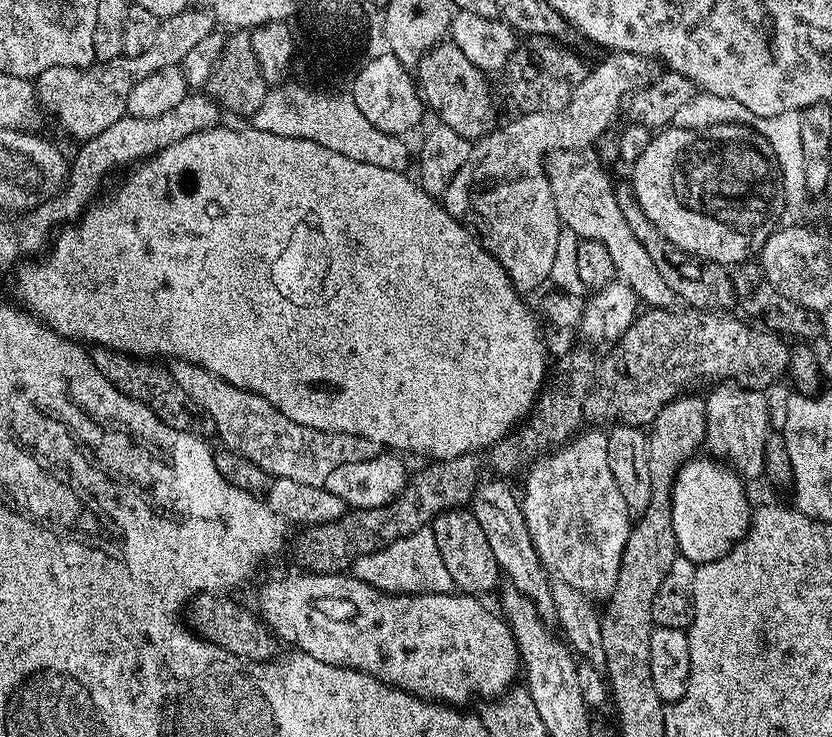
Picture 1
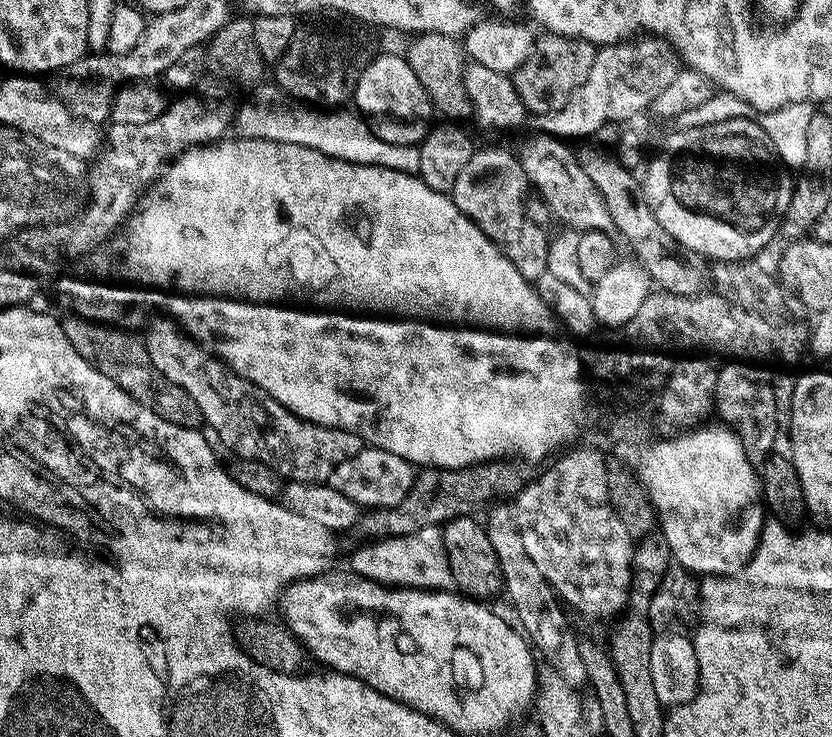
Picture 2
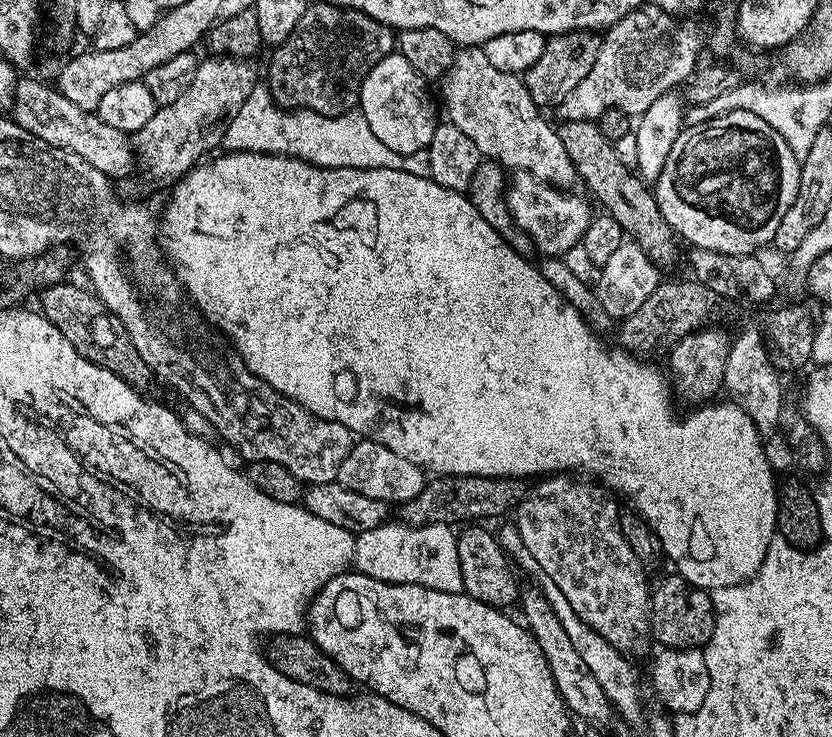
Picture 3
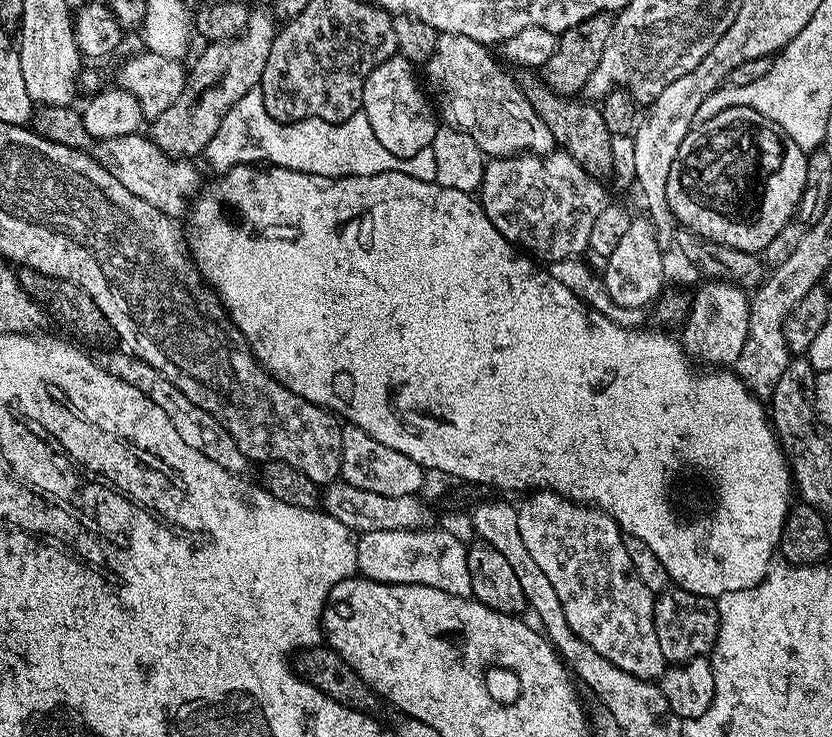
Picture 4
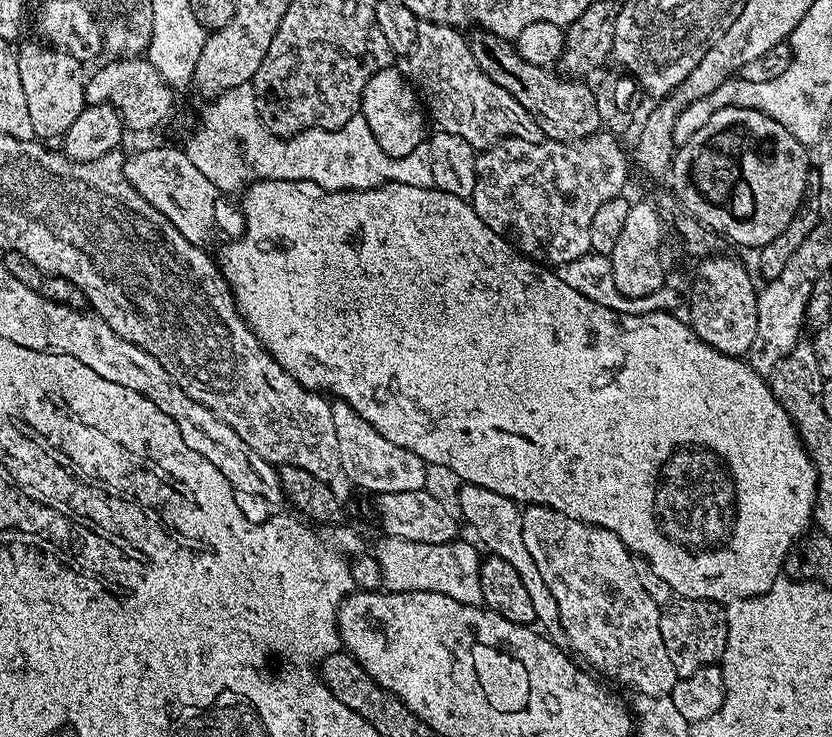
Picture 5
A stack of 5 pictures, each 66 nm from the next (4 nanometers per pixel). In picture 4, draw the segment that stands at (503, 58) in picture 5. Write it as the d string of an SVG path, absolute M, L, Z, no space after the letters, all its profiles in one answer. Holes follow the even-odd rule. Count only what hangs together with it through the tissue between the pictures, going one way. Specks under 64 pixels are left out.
M524 70L519 75L515 77L516 84L521 88L526 100L541 116L542 122L550 128L555 143L563 151L571 154L591 176L600 178L603 177L603 172L611 173L613 171L613 136L609 130L606 130L601 109L587 99L560 96L558 93L550 91L535 71Z

